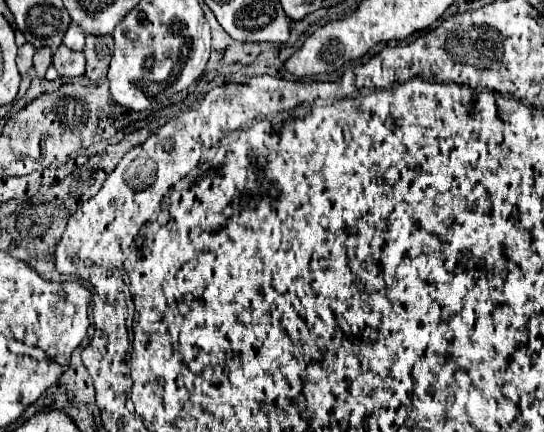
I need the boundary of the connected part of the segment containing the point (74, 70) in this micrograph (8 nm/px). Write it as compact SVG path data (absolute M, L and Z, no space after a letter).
M64 45L58 47L52 59L54 69L58 71L60 77L82 77L84 75L84 55L78 51L70 51Z

